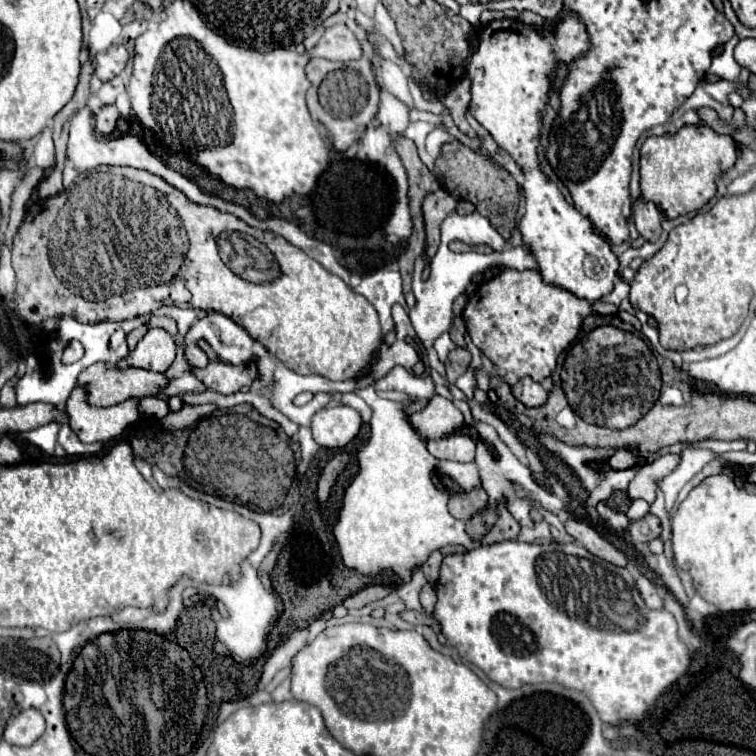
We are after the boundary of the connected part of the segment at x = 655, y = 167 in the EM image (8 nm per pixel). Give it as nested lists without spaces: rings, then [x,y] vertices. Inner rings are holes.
[[[686,125],[676,135],[648,137],[640,151],[640,191],[644,201],[660,207],[666,219],[702,209],[714,195],[714,177],[736,163],[730,135],[720,135],[704,125]]]

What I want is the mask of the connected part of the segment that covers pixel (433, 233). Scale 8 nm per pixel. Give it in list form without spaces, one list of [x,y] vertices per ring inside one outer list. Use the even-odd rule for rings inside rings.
[[[442,187],[424,199],[422,211],[424,211],[424,221],[426,221],[426,241],[428,241],[426,253],[430,257],[434,255],[440,243],[440,225],[456,209],[456,205],[458,201]]]

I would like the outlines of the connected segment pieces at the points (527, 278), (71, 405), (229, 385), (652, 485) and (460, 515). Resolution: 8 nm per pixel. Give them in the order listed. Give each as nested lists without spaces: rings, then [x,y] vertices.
[[[504,269],[468,299],[462,319],[472,343],[494,363],[498,375],[514,385],[522,377],[544,381],[552,375],[558,355],[576,339],[584,317],[592,313],[586,299],[546,285],[538,271]]]
[[[74,387],[68,401],[66,401],[68,425],[78,435],[78,439],[82,443],[106,443],[106,441],[112,441],[112,439],[120,439],[120,435],[130,425],[134,425],[140,417],[140,411],[138,411],[140,399],[138,397],[126,399],[124,403],[118,403],[118,405],[112,405],[112,407],[96,407],[96,405],[90,405],[86,401],[86,393],[88,391],[84,387]]]
[[[200,340],[198,344],[207,353],[210,361],[202,369],[192,367],[192,371],[206,387],[220,391],[220,393],[236,393],[236,391],[240,391],[240,387],[252,385],[252,381],[256,379],[254,363],[250,363],[250,365],[224,363],[204,340]]]
[[[662,455],[652,463],[646,463],[644,467],[638,469],[638,473],[634,475],[634,479],[628,483],[626,495],[630,501],[636,499],[644,499],[648,503],[654,503],[656,497],[656,489],[662,477],[666,477],[670,471],[674,471],[674,467],[678,465],[680,455]]]
[[[476,487],[472,491],[462,491],[456,495],[456,503],[452,507],[452,515],[456,519],[464,519],[468,521],[474,513],[482,511],[488,503],[488,495],[482,487]]]

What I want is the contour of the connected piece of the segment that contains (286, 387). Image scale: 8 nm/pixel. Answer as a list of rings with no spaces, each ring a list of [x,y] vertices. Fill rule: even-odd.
[[[276,363],[274,377],[272,377],[272,389],[270,389],[270,401],[272,401],[272,407],[276,407],[296,425],[310,427],[306,421],[304,407],[294,407],[292,399],[302,391],[332,393],[336,391],[332,387],[344,387],[344,393],[348,393],[348,391],[354,391],[356,381],[328,381],[320,375],[298,375],[290,371],[288,367],[284,367],[282,363]]]

